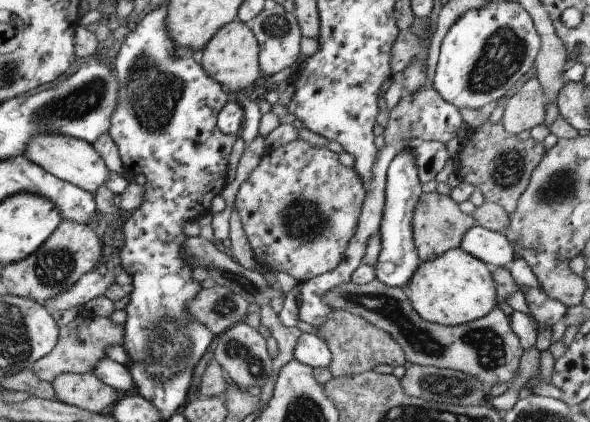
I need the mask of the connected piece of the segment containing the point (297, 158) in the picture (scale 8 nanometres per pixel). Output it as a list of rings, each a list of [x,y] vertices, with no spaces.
[[[293,140],[285,145],[277,147],[277,149],[268,149],[260,158],[260,162],[243,181],[237,189],[235,195],[235,211],[239,215],[239,221],[247,238],[247,241],[252,249],[252,254],[259,270],[262,271],[263,267],[267,267],[271,272],[283,271],[287,275],[291,275],[296,281],[303,281],[303,279],[314,278],[317,275],[321,275],[331,269],[337,267],[337,263],[341,263],[341,259],[345,257],[346,245],[351,239],[351,235],[355,233],[357,227],[358,217],[360,214],[361,205],[363,205],[364,189],[361,185],[361,179],[359,175],[355,175],[355,169],[351,166],[344,167],[339,163],[337,154],[320,147],[317,145],[309,145],[305,141]]]

